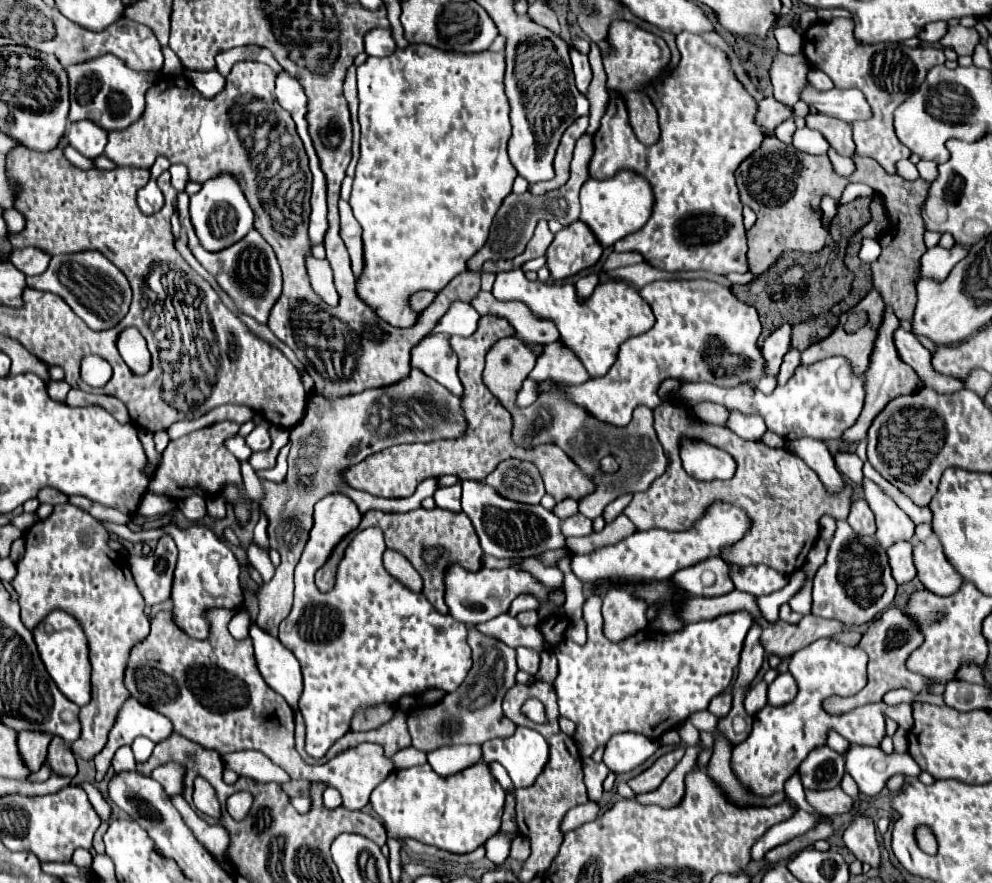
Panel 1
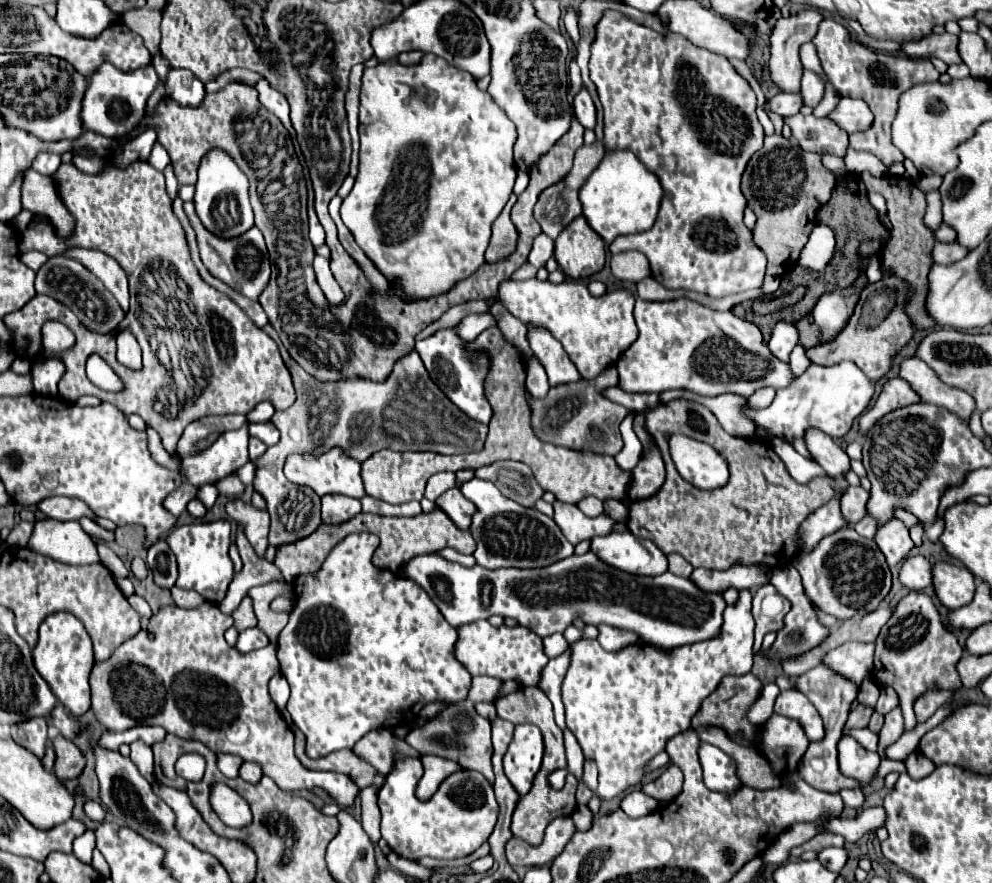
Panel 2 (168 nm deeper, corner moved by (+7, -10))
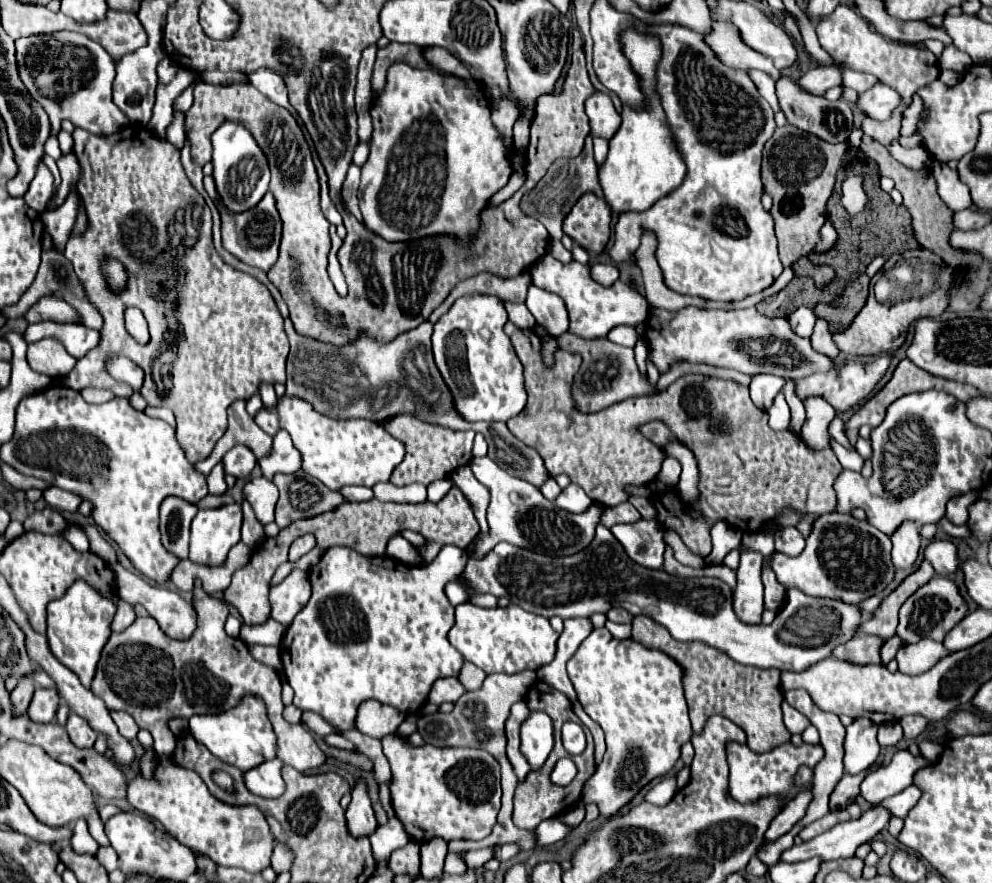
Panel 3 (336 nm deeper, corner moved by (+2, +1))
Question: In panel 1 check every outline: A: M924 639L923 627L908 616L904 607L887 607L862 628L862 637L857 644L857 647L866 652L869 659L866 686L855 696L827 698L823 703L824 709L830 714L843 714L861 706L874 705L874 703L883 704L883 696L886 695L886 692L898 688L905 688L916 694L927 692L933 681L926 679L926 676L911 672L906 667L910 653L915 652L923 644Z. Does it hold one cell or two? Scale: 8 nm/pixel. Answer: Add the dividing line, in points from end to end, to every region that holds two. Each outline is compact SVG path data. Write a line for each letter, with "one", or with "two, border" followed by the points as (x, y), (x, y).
A: one

